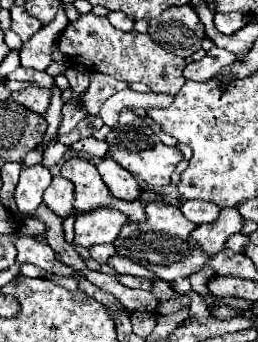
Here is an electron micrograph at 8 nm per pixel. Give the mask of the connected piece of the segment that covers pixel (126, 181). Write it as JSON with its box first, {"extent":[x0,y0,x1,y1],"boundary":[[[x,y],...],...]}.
{"extent":[97,157,141,201],"boundary":[[[105,157],[97,165],[97,169],[113,197],[123,199],[123,201],[139,201],[141,199],[141,185],[137,183],[137,179],[133,175],[129,175],[121,165],[117,165],[111,157]]]}

